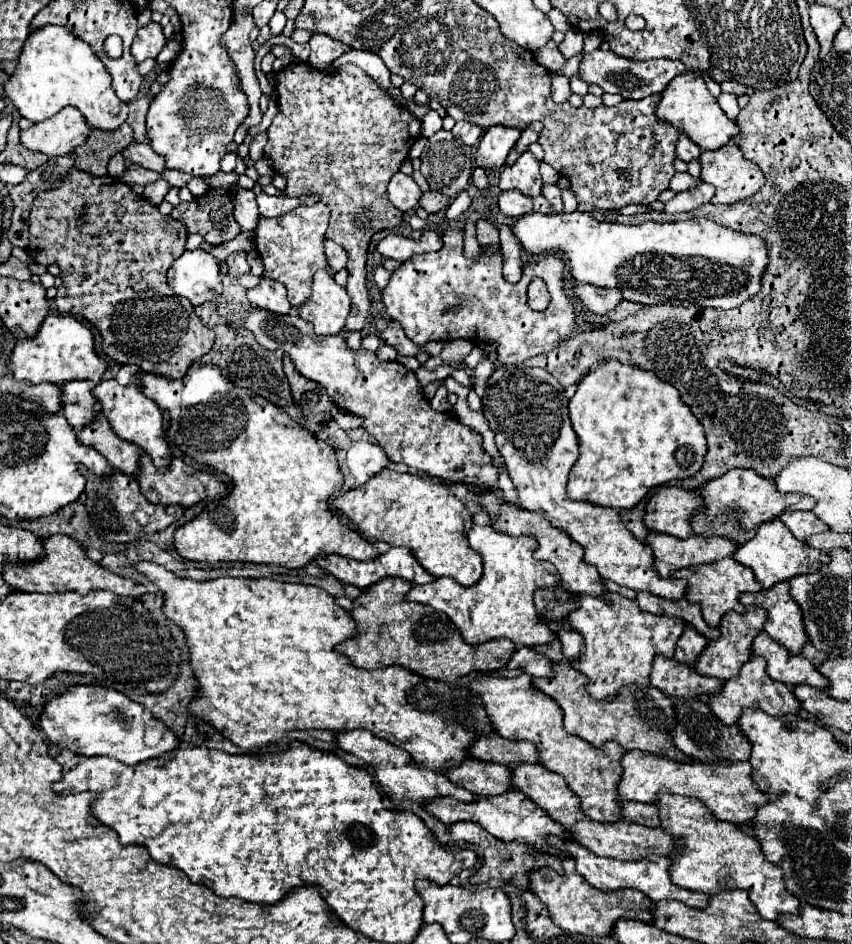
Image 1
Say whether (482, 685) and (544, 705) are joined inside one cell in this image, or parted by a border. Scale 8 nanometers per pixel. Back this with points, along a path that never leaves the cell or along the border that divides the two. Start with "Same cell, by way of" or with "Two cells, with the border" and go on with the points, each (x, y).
Same cell, by way of (513, 698)

